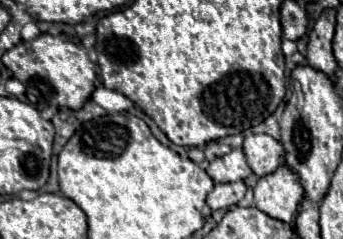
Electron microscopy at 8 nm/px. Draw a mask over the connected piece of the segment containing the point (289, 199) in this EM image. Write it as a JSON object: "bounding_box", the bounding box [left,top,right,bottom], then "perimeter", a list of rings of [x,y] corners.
{"bounding_box":[253,165,303,223],"perimeter":[[[281,165],[275,173],[261,177],[253,191],[255,207],[283,223],[293,221],[299,201],[303,197],[301,183],[287,165]]]}

